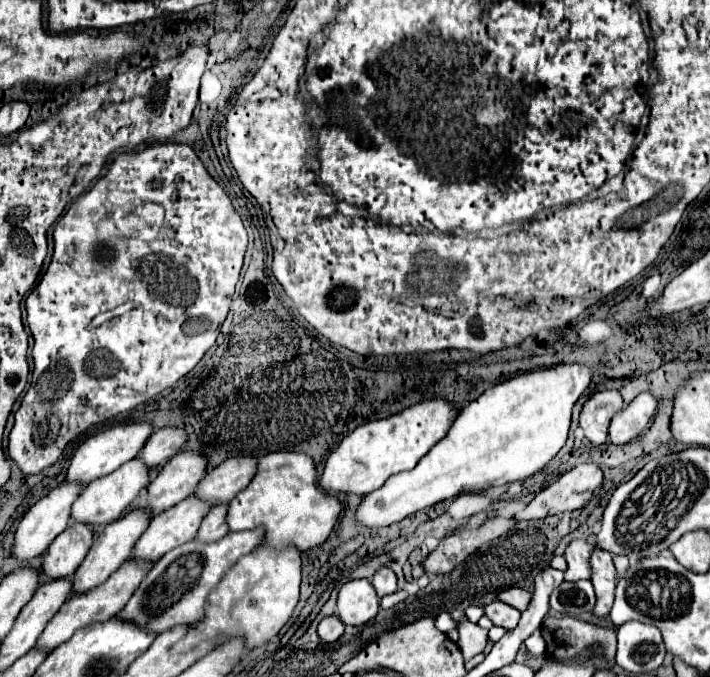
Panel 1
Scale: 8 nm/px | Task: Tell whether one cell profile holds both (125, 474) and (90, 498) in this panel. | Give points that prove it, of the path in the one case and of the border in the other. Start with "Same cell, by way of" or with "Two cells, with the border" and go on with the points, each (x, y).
Same cell, by way of (109, 482)

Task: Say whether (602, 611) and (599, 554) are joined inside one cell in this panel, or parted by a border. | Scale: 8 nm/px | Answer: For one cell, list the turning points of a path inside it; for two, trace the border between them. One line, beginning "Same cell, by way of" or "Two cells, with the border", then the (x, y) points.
Same cell, by way of (601, 582), (605, 560)

